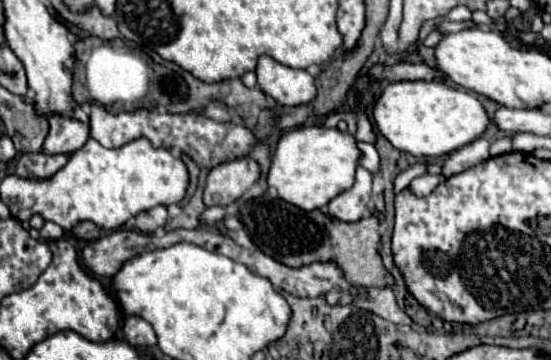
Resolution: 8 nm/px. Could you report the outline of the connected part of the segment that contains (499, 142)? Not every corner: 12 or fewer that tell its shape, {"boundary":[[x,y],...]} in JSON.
{"boundary":[[500,137],[492,143],[490,155],[512,151],[512,137]]}

